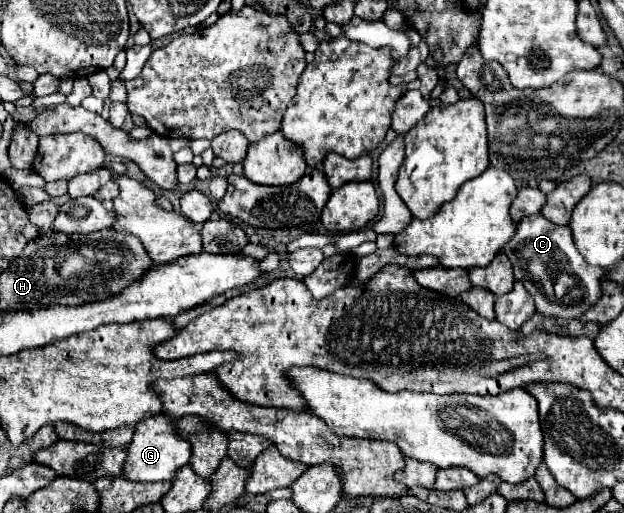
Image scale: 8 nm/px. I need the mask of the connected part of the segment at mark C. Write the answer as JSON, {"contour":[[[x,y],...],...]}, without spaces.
{"contour":[[[542,215],[526,217],[526,221],[516,225],[516,233],[506,243],[504,255],[512,261],[516,281],[520,281],[526,291],[530,291],[536,311],[544,317],[580,319],[602,297],[606,269],[588,265],[574,247],[572,231],[546,221]]]}

